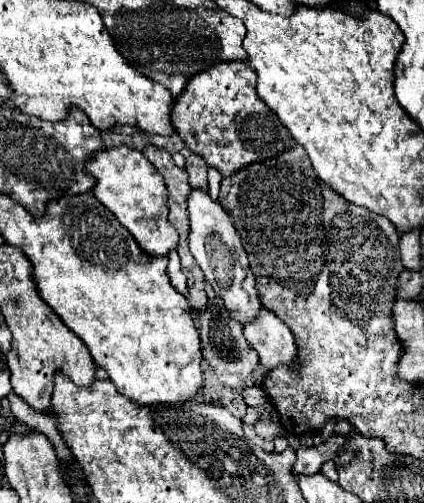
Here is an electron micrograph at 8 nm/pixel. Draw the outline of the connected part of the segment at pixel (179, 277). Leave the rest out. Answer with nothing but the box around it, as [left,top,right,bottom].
[167,253,187,297]

